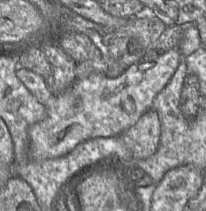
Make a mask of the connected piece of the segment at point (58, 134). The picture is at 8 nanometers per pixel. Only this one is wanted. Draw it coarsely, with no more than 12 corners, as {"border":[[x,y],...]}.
{"border":[[179,48],[50,100],[29,160],[121,135],[175,73]]}

